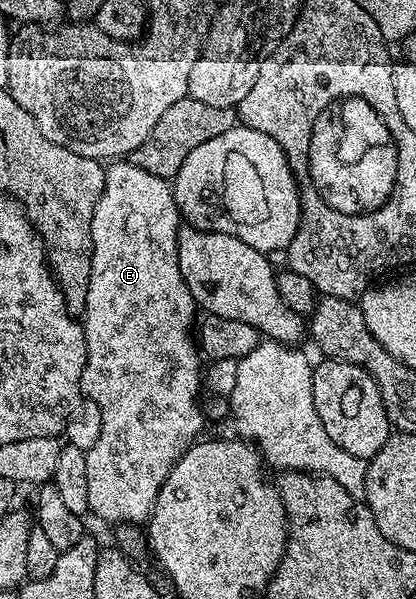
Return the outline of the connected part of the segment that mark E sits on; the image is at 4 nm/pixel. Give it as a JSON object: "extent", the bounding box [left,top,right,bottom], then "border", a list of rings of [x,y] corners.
{"extent":[81,161,206,525],"border":[[[116,161],[104,172],[104,192],[100,194],[98,205],[94,209],[92,218],[92,269],[90,275],[90,289],[86,293],[86,305],[82,322],[84,324],[84,336],[86,337],[86,365],[82,369],[81,392],[87,398],[98,403],[102,411],[102,431],[94,447],[87,451],[86,478],[90,481],[90,501],[88,510],[94,516],[105,519],[111,525],[121,523],[143,524],[152,513],[152,506],[156,504],[158,493],[175,465],[177,459],[197,442],[201,434],[200,426],[205,426],[206,420],[202,414],[201,404],[196,403],[196,390],[202,387],[202,363],[200,367],[201,352],[198,350],[197,340],[188,330],[197,322],[196,311],[198,304],[178,265],[178,239],[182,230],[182,216],[176,207],[176,195],[172,192],[172,183],[162,177],[154,177],[154,173],[146,173],[146,169],[138,169],[130,161]]]}

